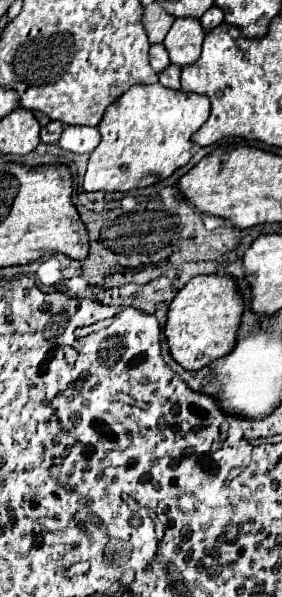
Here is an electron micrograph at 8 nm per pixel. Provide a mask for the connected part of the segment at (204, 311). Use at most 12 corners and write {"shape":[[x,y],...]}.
{"shape":[[198,275],[164,327],[172,357],[202,369],[234,349],[244,299]]}

